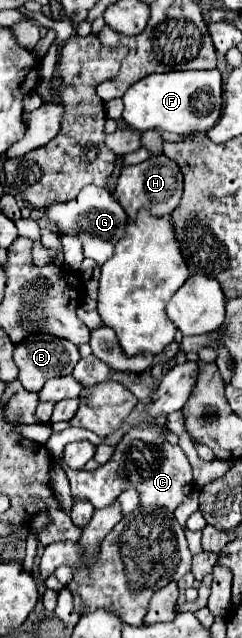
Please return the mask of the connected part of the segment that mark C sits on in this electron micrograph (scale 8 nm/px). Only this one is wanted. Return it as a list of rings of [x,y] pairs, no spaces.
[[[137,425],[133,427],[123,441],[117,445],[113,457],[95,471],[73,471],[63,465],[63,471],[71,485],[71,497],[75,501],[89,501],[95,509],[111,505],[125,489],[137,489],[141,493],[141,505],[159,505],[169,513],[193,491],[191,465],[179,445],[169,445],[163,437],[163,431],[155,425]]]

